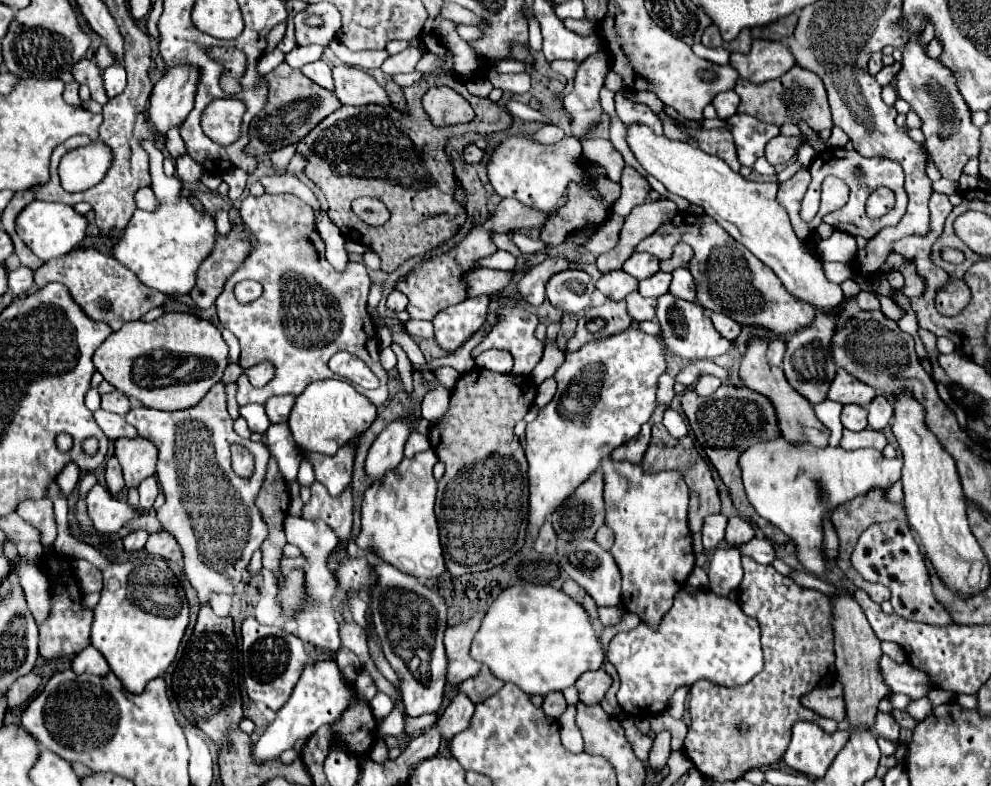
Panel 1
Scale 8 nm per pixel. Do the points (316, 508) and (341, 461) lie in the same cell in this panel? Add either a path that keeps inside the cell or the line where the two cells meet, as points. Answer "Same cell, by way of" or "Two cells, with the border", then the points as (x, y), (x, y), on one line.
Two cells, with the border (316, 480), (322, 483), (334, 498), (339, 498), (351, 487)

